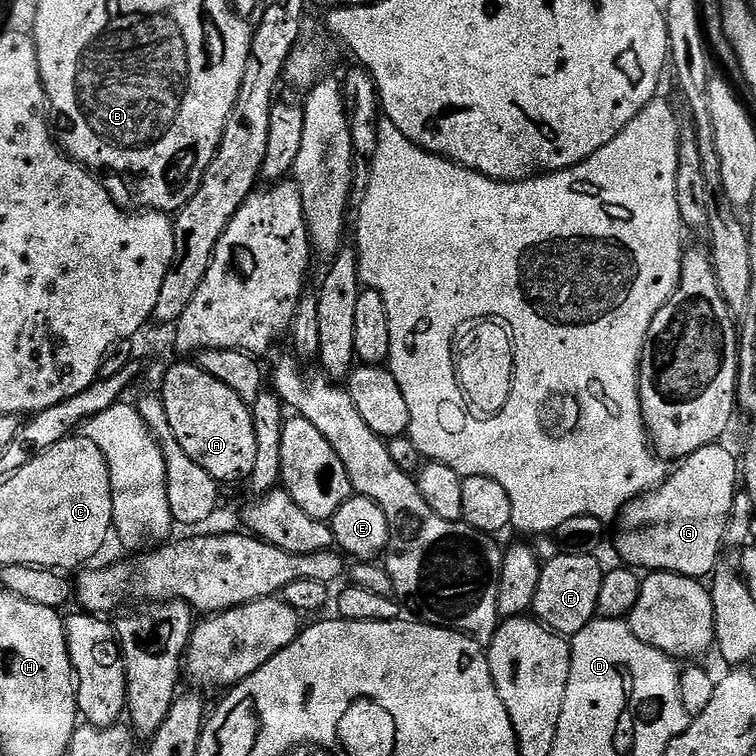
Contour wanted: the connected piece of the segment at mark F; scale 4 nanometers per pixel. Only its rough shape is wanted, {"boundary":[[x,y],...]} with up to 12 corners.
{"boundary":[[564,552],[540,569],[535,619],[565,638],[597,619],[605,569]]}

